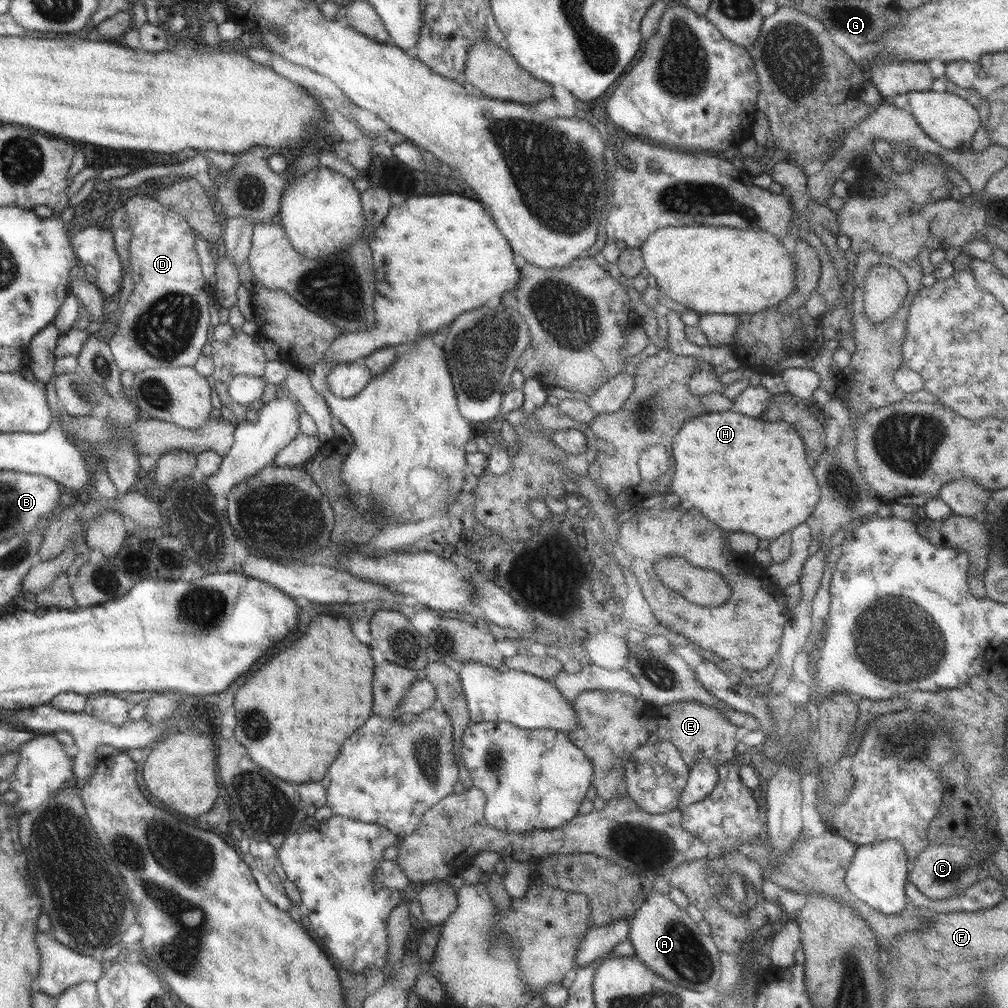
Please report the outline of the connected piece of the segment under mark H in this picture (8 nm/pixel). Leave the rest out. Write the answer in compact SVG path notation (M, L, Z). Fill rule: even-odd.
M705 412L685 422L673 436L673 458L675 476L671 490L681 500L689 500L709 522L725 532L749 532L769 541L805 522L819 500L813 472L805 462L803 442L785 422L761 422L739 412Z

